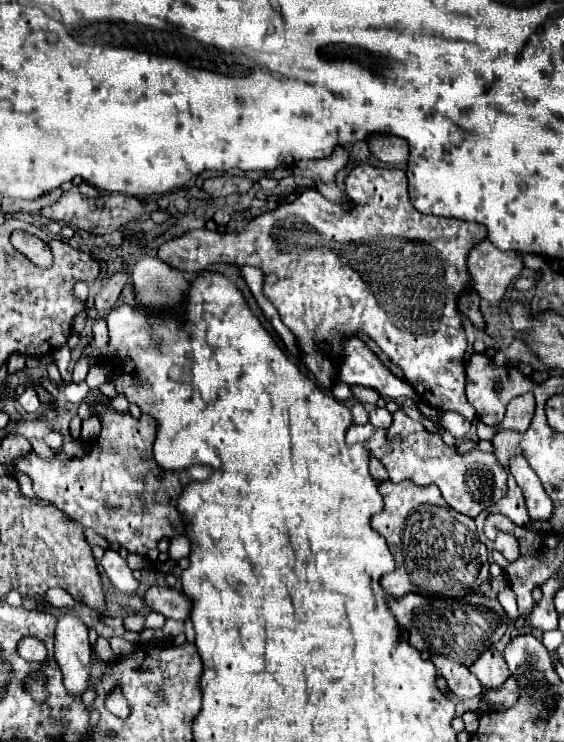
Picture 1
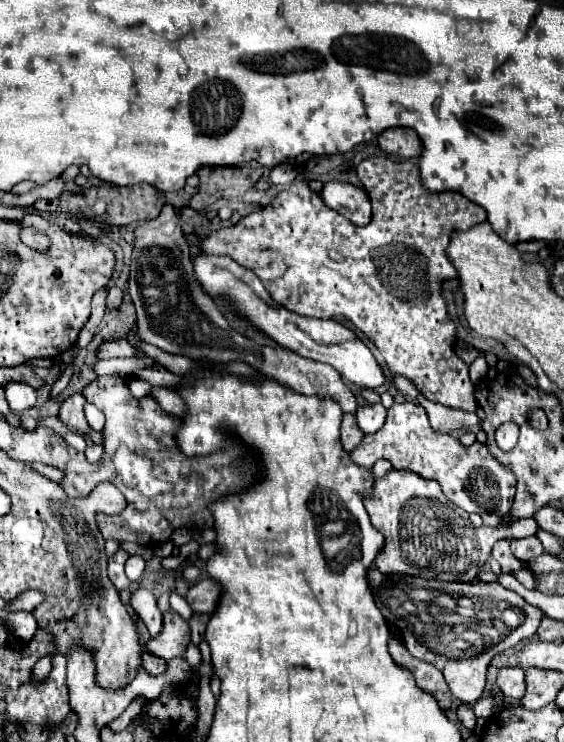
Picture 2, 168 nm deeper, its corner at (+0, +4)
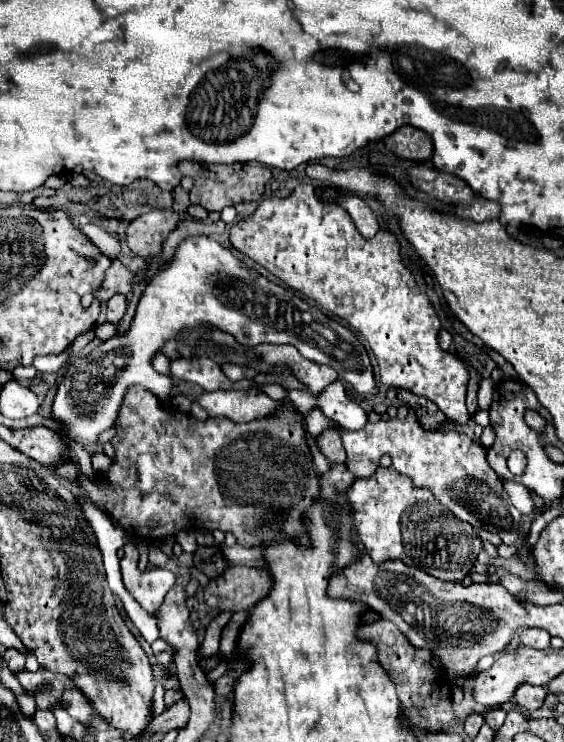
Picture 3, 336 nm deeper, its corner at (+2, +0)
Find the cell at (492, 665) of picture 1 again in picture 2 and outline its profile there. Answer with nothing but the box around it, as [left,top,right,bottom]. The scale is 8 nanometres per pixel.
[497,667,525,697]

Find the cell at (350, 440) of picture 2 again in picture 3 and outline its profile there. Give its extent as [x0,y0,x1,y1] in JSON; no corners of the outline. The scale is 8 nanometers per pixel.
[315,429,345,463]

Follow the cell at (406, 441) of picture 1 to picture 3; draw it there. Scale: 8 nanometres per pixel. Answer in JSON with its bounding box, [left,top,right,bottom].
[335,415,547,567]

